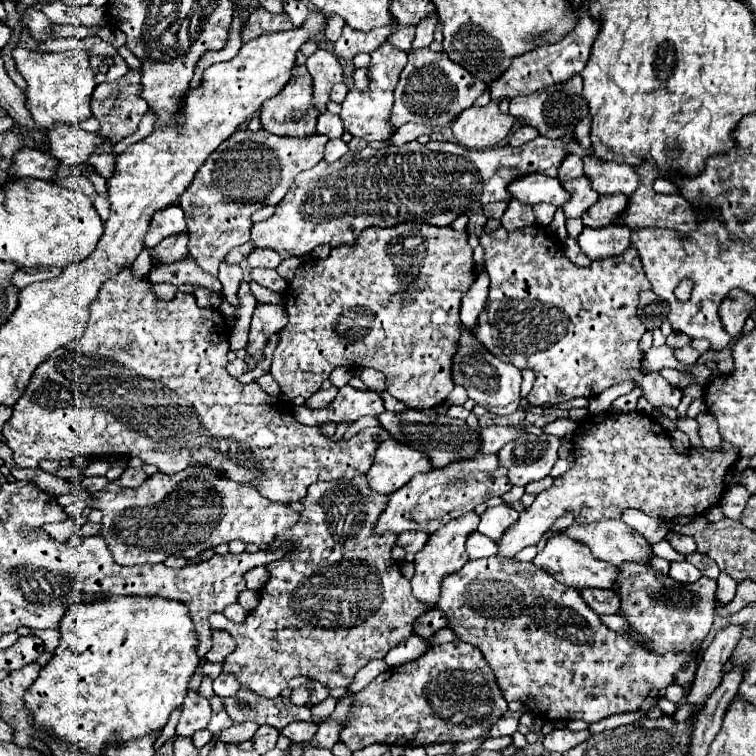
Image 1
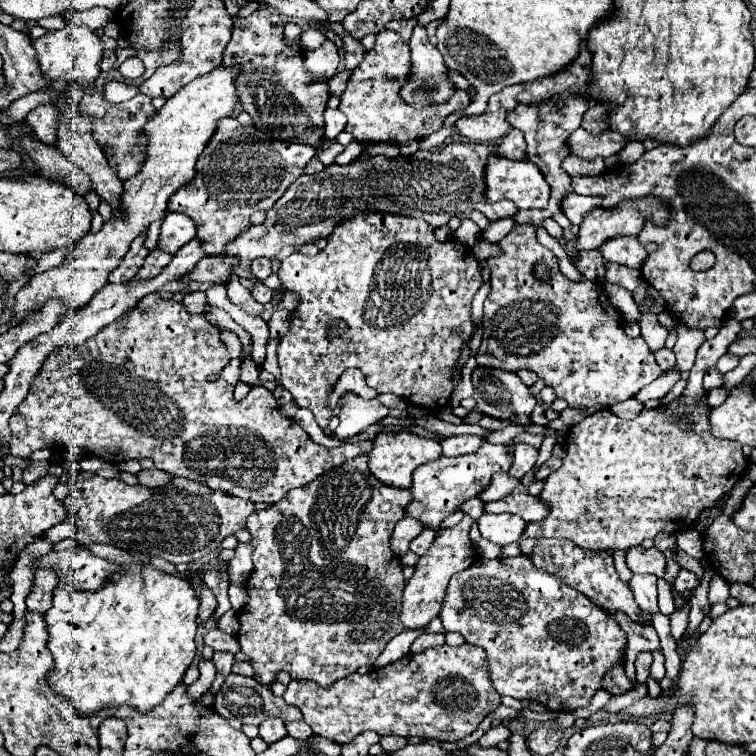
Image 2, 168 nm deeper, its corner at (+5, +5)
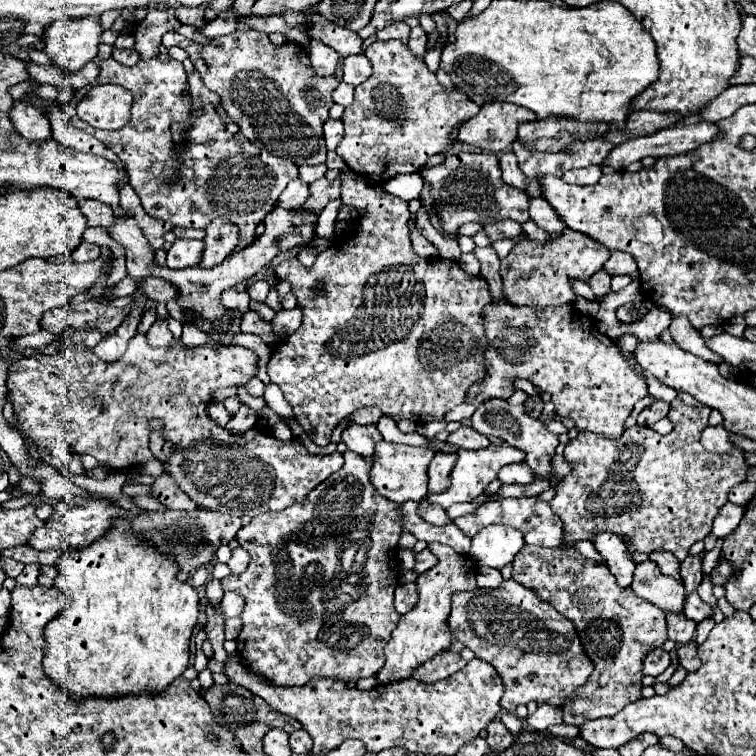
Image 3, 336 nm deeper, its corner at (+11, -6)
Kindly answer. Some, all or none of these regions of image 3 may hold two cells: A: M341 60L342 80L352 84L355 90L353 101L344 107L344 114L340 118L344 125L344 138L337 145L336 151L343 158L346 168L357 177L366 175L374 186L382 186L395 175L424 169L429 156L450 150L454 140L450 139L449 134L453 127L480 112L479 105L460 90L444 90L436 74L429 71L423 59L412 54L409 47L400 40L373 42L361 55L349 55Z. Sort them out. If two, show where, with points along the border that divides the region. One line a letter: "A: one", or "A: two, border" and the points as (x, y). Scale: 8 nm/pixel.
A: two, border (364, 53), (363, 55), (371, 65), (371, 72), (355, 87)

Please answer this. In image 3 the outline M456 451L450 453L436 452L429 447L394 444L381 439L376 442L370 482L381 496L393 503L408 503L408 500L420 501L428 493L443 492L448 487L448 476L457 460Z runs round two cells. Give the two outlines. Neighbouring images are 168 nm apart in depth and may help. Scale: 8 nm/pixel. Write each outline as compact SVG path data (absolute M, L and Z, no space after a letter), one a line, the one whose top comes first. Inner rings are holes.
M381 439L376 442L372 465L370 469L370 482L381 496L393 503L408 503L408 500L420 501L428 494L428 467L433 461L436 451L429 447L409 446L407 444L394 444Z
M456 451L436 452L428 467L428 493L443 492L448 487L448 476L457 460Z

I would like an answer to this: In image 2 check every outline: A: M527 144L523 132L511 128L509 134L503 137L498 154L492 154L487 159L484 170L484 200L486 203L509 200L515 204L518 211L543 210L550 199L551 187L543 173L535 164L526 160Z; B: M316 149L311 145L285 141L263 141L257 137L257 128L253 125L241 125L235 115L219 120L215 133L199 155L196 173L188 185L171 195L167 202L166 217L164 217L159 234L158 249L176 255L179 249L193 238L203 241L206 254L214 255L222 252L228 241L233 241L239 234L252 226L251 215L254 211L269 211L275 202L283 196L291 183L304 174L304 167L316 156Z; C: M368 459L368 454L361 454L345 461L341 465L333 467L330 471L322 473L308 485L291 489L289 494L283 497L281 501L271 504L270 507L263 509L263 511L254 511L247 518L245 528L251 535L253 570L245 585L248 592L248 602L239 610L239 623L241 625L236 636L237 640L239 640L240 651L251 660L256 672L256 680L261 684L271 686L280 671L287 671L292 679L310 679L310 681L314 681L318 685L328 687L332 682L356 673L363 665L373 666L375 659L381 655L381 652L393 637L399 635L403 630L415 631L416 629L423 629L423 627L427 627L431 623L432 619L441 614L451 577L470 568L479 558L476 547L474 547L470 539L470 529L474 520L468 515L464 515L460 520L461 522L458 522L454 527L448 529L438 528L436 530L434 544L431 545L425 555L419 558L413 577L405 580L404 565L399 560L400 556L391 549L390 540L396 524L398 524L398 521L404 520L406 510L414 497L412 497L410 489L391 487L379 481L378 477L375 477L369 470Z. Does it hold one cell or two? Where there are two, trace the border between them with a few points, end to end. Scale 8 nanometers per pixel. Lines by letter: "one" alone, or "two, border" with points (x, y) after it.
A: two, border (497, 155), (512, 160), (525, 160)
B: two, border (166, 212), (175, 211), (186, 214), (195, 224), (196, 237)
C: two, border (406, 580), (401, 594), (401, 607), (398, 616), (399, 623), (403, 629)

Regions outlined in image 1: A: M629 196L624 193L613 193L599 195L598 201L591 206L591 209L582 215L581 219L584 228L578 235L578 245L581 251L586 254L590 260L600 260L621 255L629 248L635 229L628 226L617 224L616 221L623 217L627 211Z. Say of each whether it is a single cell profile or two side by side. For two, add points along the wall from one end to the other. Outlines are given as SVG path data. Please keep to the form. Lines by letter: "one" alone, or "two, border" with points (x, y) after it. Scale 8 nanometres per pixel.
A: two, border (615, 222), (601, 227), (584, 226)

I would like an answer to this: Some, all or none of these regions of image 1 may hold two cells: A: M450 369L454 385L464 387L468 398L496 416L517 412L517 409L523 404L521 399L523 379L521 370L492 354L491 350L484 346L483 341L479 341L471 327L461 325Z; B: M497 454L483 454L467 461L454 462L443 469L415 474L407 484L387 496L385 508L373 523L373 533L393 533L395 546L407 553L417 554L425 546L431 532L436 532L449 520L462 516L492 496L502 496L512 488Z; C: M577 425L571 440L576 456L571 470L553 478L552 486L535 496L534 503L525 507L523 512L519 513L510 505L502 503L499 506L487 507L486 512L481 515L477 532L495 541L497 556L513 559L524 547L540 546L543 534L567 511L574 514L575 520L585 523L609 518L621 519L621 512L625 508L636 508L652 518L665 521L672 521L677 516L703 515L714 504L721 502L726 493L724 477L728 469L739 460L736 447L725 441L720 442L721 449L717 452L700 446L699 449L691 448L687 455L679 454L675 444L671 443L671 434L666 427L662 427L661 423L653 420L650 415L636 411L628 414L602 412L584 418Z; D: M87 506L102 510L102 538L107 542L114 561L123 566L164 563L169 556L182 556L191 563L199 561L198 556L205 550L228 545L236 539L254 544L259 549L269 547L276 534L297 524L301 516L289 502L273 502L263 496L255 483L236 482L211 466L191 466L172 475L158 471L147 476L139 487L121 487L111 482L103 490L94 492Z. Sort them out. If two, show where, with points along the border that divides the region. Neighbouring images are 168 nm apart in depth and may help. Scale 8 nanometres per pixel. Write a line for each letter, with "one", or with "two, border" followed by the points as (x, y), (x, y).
A: one
B: two, border (397, 535), (402, 531), (410, 530), (425, 531), (428, 535)
C: two, border (520, 513), (508, 527), (496, 541)
D: one

